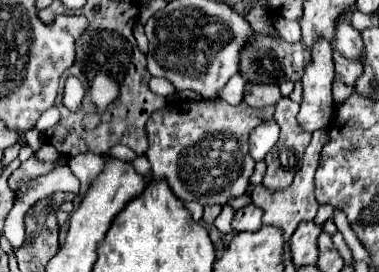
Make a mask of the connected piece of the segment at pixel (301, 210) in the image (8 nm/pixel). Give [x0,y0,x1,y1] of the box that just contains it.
[250,129,328,241]

